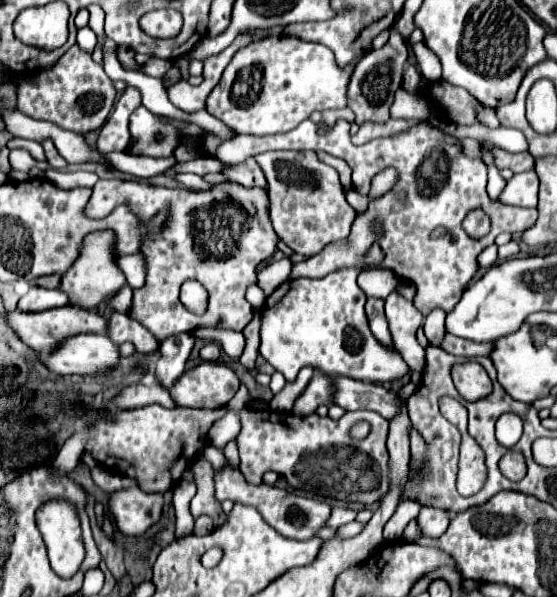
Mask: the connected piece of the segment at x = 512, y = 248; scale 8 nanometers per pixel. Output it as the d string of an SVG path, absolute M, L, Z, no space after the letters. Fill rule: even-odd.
M511 241L511 243L503 245L503 247L499 247L499 257L497 257L497 263L503 263L505 259L515 257L517 253L519 253L519 243L517 243L517 241Z

